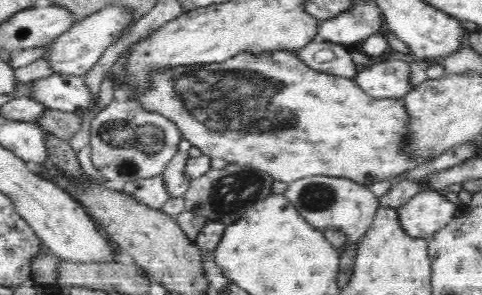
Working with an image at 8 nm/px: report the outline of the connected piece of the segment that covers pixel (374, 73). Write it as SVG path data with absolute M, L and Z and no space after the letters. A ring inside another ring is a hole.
M378 60L360 71L354 80L379 100L402 100L416 86L411 78L410 62L405 60Z

